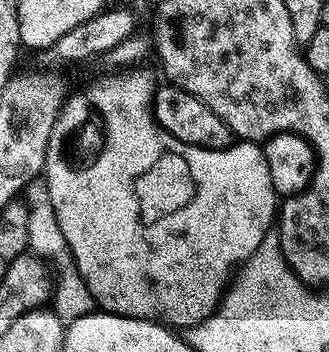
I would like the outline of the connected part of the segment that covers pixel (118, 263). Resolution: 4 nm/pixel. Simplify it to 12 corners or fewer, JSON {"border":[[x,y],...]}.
{"border":[[65,100],[42,179],[101,312],[197,327],[273,230],[261,144]]}

